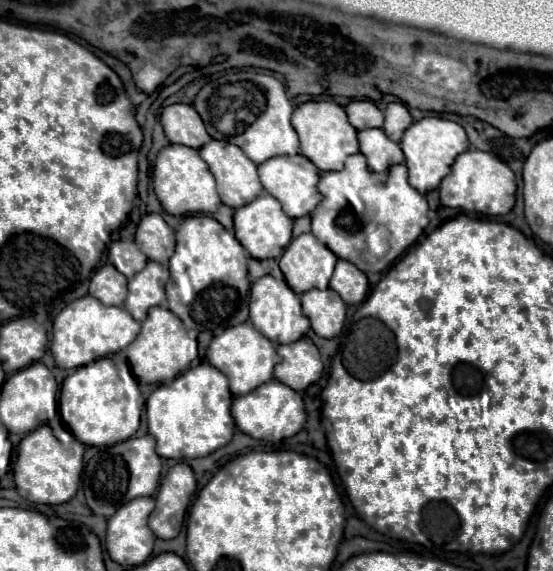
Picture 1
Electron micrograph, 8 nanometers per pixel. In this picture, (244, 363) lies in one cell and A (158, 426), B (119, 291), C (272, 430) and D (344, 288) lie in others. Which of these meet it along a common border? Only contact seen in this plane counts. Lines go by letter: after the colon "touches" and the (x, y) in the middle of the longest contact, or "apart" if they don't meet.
A: touches (223, 373)
B: apart
C: touches (253, 388)
D: apart

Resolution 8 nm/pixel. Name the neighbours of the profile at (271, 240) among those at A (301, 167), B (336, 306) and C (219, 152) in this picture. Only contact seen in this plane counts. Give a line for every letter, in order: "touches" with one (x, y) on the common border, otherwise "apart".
A: touches (279, 203)
B: apart
C: touches (250, 201)

